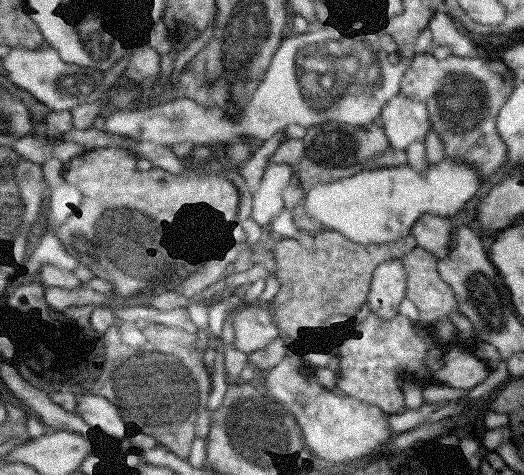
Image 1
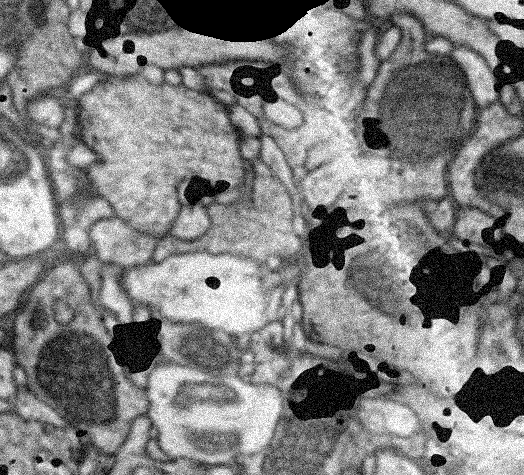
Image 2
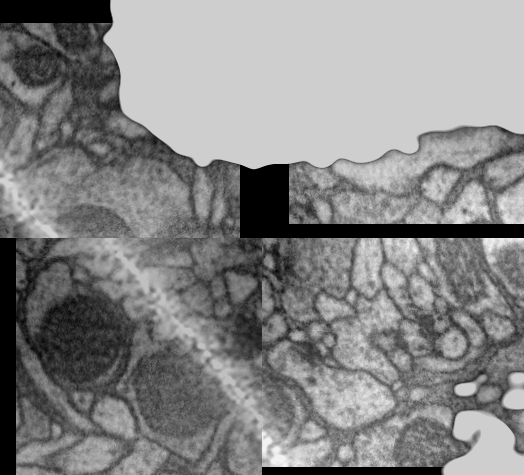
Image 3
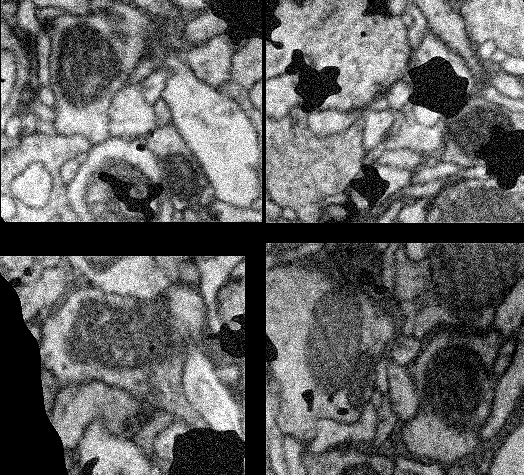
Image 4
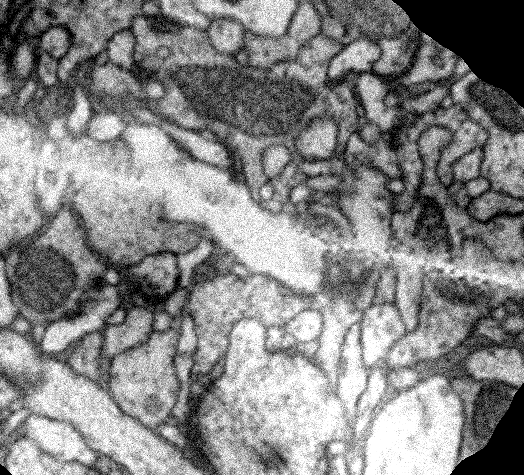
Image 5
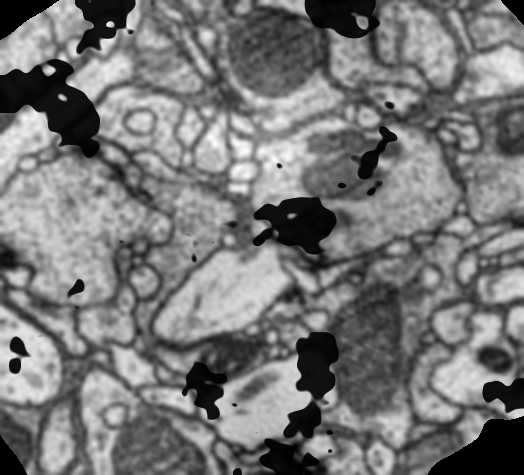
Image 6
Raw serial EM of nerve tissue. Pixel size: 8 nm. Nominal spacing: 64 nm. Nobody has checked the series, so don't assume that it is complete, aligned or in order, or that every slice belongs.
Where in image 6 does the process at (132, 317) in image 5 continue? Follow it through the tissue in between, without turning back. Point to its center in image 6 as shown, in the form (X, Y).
(189, 129)

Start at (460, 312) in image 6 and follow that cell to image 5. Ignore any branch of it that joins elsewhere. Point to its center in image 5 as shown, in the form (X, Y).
(228, 38)

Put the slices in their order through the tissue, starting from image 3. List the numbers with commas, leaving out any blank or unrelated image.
3, 1, 4, 2, 6, 5

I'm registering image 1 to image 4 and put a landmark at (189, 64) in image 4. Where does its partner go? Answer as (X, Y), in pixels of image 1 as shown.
(438, 217)

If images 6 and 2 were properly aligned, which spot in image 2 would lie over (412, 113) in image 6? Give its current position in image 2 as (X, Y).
(477, 243)

